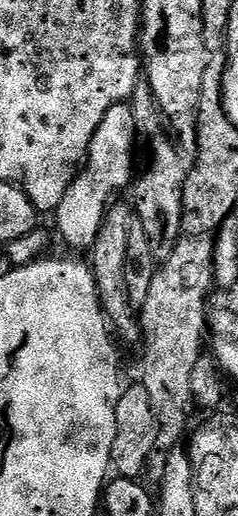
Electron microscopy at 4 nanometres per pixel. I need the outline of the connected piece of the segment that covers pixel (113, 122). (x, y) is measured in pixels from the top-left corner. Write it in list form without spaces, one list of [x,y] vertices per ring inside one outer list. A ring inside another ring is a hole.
[[[128,102],[114,104],[114,108],[110,108],[110,112],[106,112],[106,116],[102,116],[102,124],[98,124],[98,128],[90,140],[88,153],[83,159],[82,165],[77,169],[76,176],[73,178],[62,204],[54,212],[56,230],[70,245],[91,247],[92,242],[98,236],[98,228],[102,228],[102,220],[108,215],[109,206],[113,205],[114,199],[117,197],[115,194],[127,182],[129,185],[133,181],[132,157],[136,154],[136,137],[138,137],[136,117]]]

